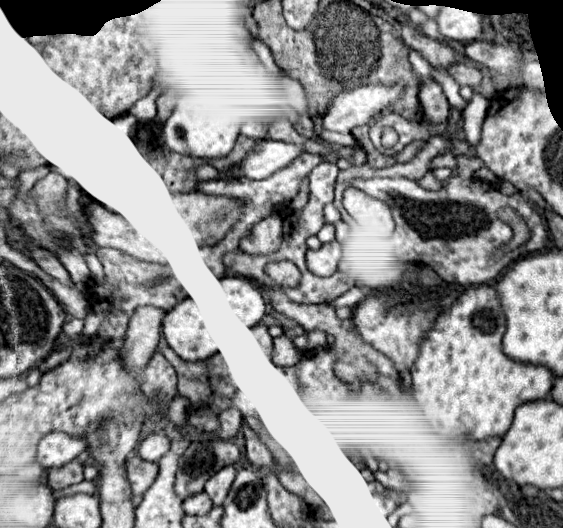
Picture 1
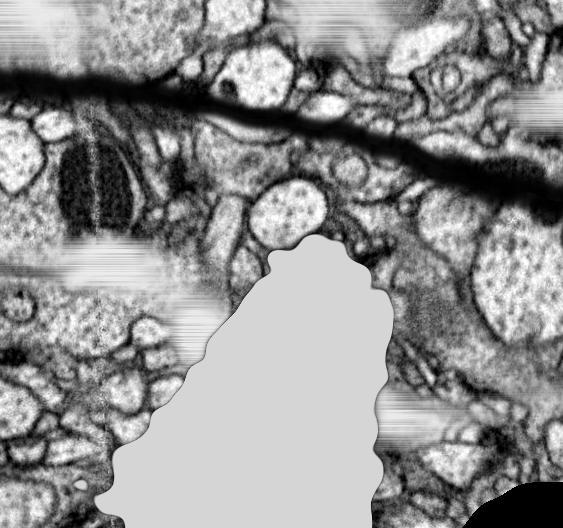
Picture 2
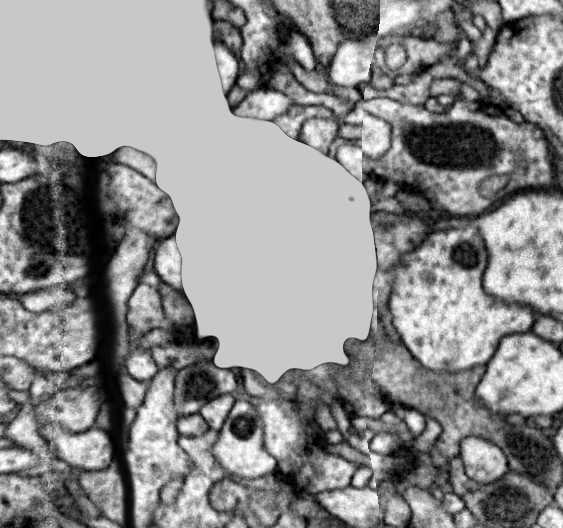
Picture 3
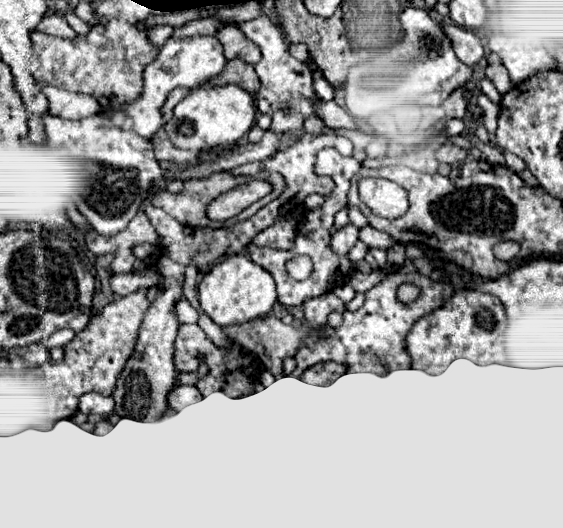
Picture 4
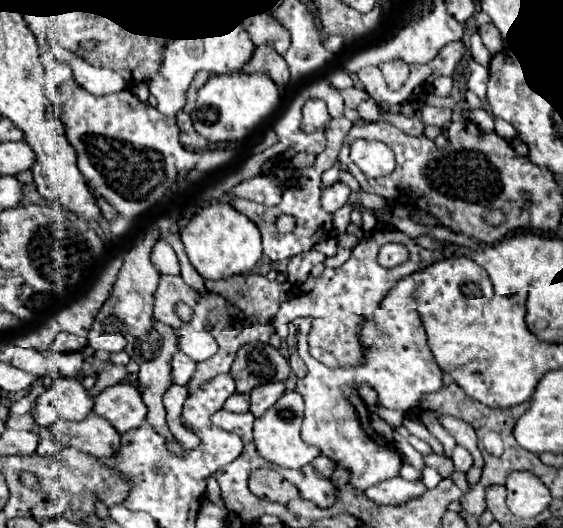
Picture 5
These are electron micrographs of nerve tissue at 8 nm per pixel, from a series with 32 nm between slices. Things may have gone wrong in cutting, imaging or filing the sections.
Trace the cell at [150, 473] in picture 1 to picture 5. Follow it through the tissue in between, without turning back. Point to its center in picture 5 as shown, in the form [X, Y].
[184, 366]

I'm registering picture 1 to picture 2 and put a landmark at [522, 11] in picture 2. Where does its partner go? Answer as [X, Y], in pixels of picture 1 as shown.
[460, 75]

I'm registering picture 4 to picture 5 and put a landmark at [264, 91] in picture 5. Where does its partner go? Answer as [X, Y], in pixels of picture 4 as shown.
[237, 103]

